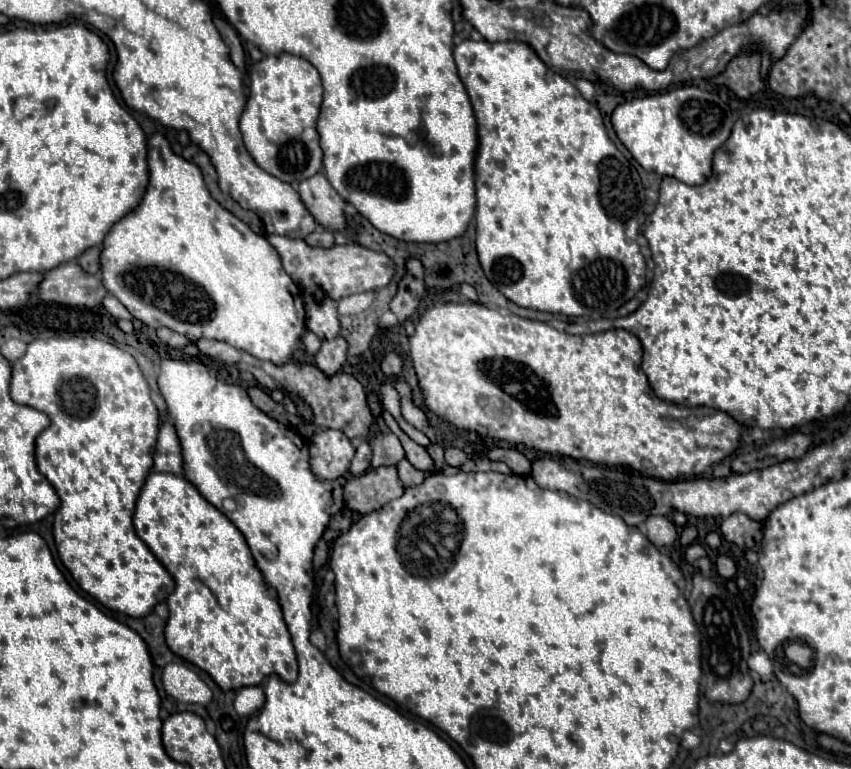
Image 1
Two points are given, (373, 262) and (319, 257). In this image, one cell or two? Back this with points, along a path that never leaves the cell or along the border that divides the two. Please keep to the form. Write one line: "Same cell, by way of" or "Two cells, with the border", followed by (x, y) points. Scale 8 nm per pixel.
Same cell, by way of (359, 253)

